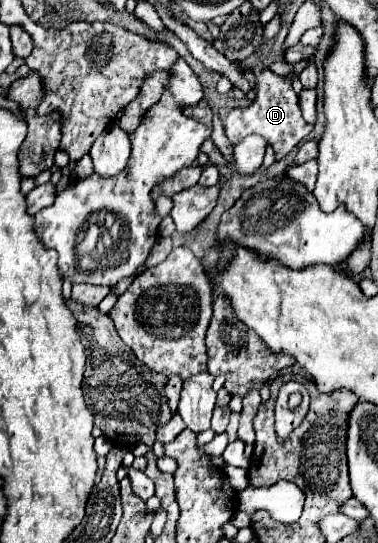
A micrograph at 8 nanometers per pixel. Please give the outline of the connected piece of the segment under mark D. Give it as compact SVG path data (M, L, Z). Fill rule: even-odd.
M264 69L256 78L256 100L248 106L240 106L232 110L226 118L226 136L236 146L242 142L248 134L260 134L266 138L268 144L272 144L276 152L276 160L284 158L302 138L306 138L312 132L312 124L306 124L300 108L298 108L298 94L292 90L292 82L298 78L296 72L290 72L288 76L278 76L269 69Z

